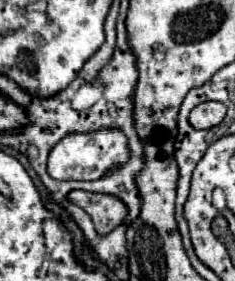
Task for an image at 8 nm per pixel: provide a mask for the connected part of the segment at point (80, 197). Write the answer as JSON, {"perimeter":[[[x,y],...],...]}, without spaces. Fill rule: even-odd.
{"perimeter":[[[72,190],[66,198],[68,198],[68,202],[84,208],[92,216],[98,236],[106,236],[114,226],[124,222],[126,206],[124,206],[124,202],[120,202],[114,196]]]}

